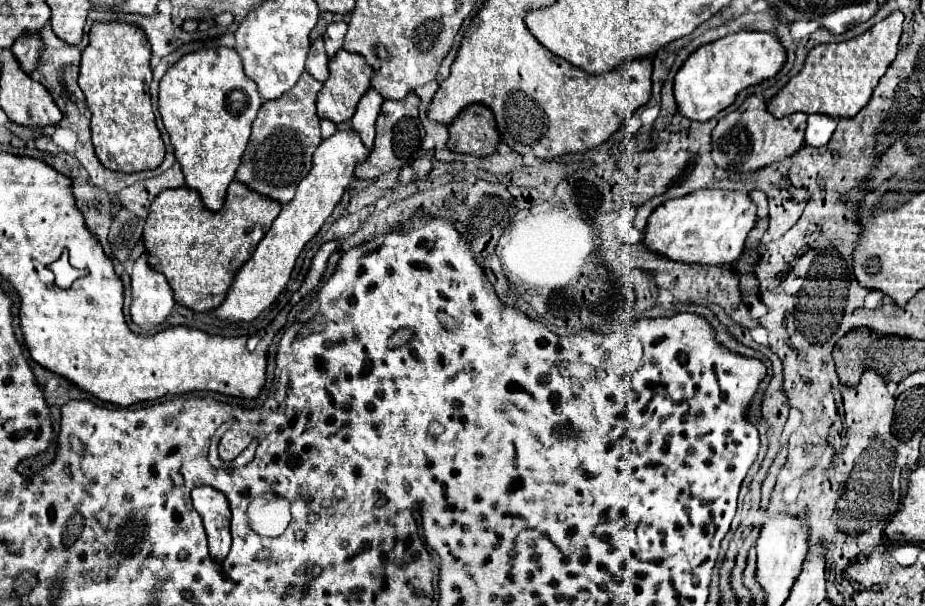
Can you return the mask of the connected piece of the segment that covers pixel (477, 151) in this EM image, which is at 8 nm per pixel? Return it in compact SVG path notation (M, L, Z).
M468 105L462 113L448 125L448 149L468 155L490 155L500 143L500 133L492 111L486 105Z

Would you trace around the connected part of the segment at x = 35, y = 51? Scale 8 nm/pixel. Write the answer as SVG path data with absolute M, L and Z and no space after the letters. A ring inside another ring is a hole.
M38 33L18 37L18 41L12 45L12 53L16 55L16 59L20 61L20 65L26 73L36 71L36 67L40 63L38 57L42 53L42 41L38 41Z

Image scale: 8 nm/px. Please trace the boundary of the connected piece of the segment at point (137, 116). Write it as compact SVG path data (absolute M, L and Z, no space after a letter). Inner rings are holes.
M122 21L94 23L90 29L90 43L82 51L78 85L92 111L92 143L106 169L136 173L156 169L162 163L164 143L150 105L150 81L150 41L144 29Z

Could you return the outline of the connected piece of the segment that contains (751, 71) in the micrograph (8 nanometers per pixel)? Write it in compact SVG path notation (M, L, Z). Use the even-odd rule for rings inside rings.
M740 31L696 49L674 77L674 99L678 111L692 121L708 121L734 103L734 97L764 79L774 77L786 59L780 41L770 33Z

